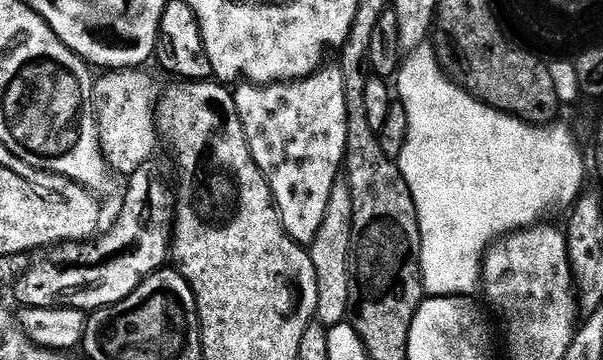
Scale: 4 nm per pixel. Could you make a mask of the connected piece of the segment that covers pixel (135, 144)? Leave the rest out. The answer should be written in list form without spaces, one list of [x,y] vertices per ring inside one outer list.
[[[145,67],[116,68],[103,71],[94,81],[94,110],[98,114],[100,146],[111,169],[118,174],[123,172],[123,177],[126,178],[133,176],[135,172],[143,171],[147,167],[146,163],[153,158],[154,151],[158,148],[158,140],[160,141],[156,115],[160,88],[154,85],[153,74],[146,71]]]

